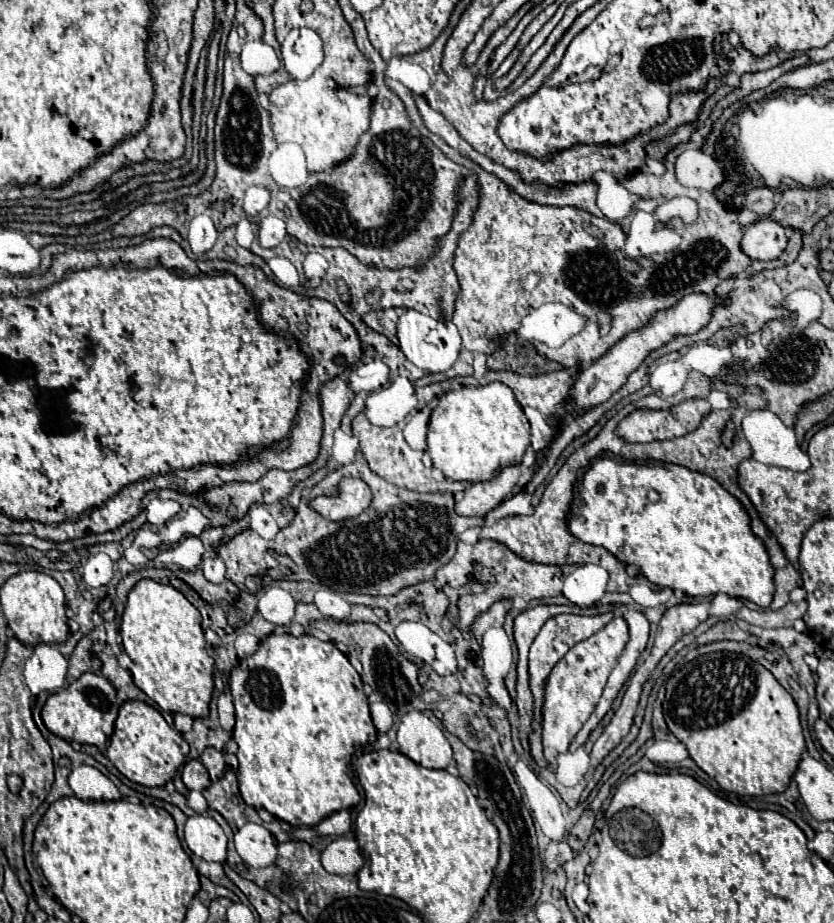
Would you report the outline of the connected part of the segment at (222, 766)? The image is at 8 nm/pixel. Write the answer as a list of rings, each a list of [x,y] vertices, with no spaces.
[[[212,747],[204,749],[204,753],[202,753],[200,761],[202,761],[202,763],[204,763],[204,767],[208,769],[212,783],[216,783],[216,781],[224,775],[224,771],[226,771],[226,763],[224,763],[222,753],[220,753],[220,751],[216,751],[216,749],[212,749]]]

